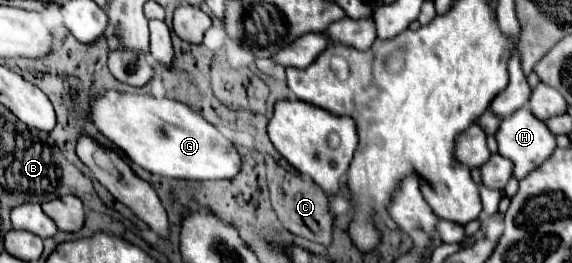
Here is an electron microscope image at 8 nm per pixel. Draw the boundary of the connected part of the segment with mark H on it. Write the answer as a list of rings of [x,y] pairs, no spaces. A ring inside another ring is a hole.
[[[520,108],[516,110],[516,114],[502,118],[500,128],[496,132],[496,140],[498,140],[498,154],[514,162],[516,178],[528,176],[532,170],[536,170],[536,166],[540,166],[556,150],[556,136],[552,134],[552,130],[548,130],[546,122],[538,120],[528,108]]]

